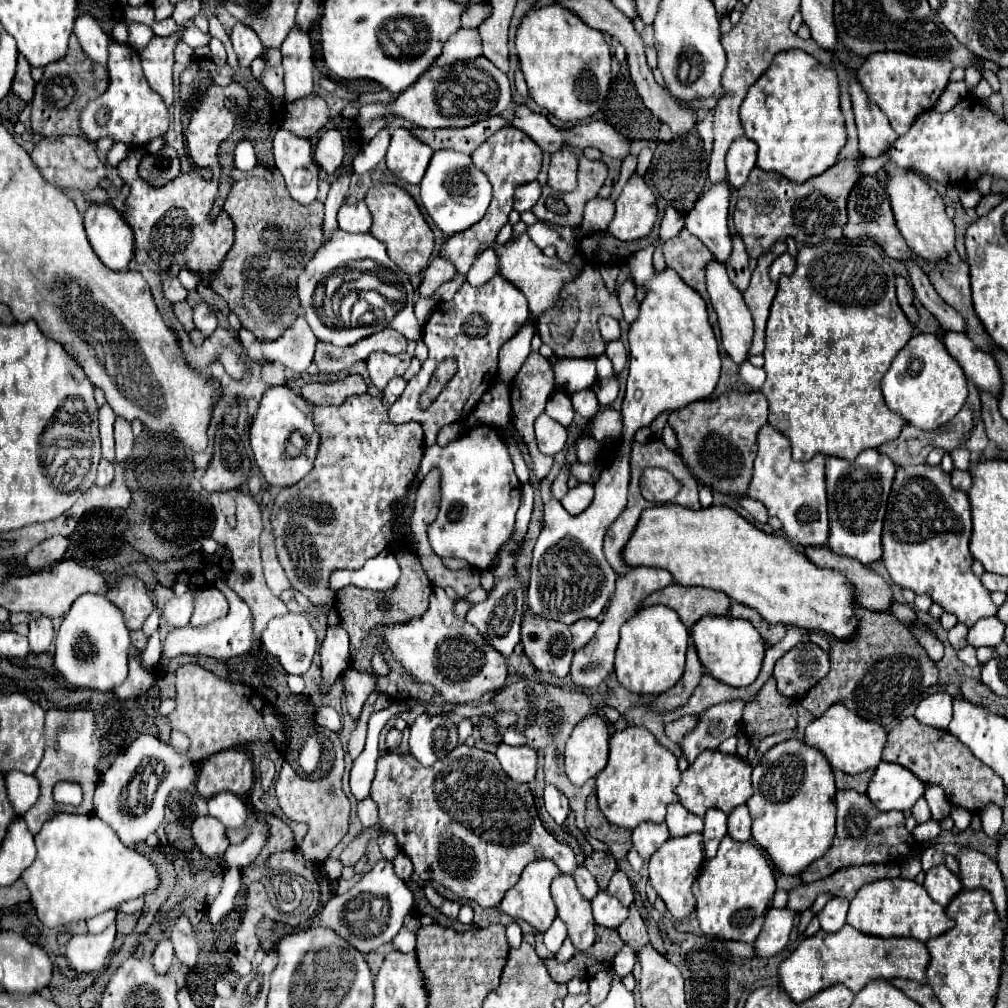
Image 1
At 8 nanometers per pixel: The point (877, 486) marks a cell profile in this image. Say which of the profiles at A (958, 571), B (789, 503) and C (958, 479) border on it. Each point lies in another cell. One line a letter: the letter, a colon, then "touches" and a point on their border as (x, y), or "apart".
A: touches (885, 512)
B: touches (826, 501)
C: apart

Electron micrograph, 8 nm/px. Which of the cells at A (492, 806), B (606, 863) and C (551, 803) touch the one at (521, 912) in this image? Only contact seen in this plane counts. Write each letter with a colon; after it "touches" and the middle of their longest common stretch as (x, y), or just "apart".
A: touches (523, 870)
B: apart
C: apart

